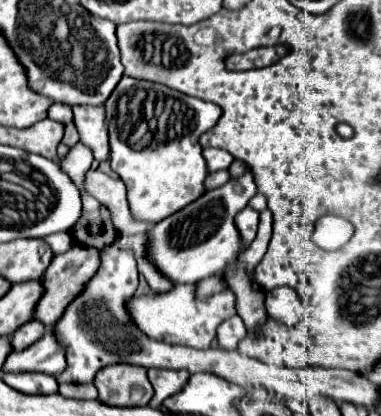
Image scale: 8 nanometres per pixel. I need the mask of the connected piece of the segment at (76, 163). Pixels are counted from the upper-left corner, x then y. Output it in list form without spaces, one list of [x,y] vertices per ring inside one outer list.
[[[78,141],[78,143],[70,149],[70,153],[66,155],[66,159],[62,159],[62,161],[58,161],[58,163],[60,163],[60,167],[64,167],[64,173],[66,173],[72,181],[78,183],[78,187],[80,187],[80,191],[82,191],[82,179],[84,179],[84,173],[90,169],[92,161],[94,161],[92,149]]]

